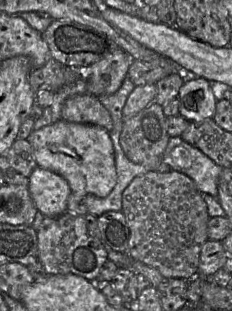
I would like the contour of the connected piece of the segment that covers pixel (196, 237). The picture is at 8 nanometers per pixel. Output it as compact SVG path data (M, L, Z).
M170 170L168 172L148 171L135 177L122 193L122 209L130 236L128 255L132 260L157 269L165 278L192 279L198 272L200 252L208 240L209 219L203 194L187 175Z

